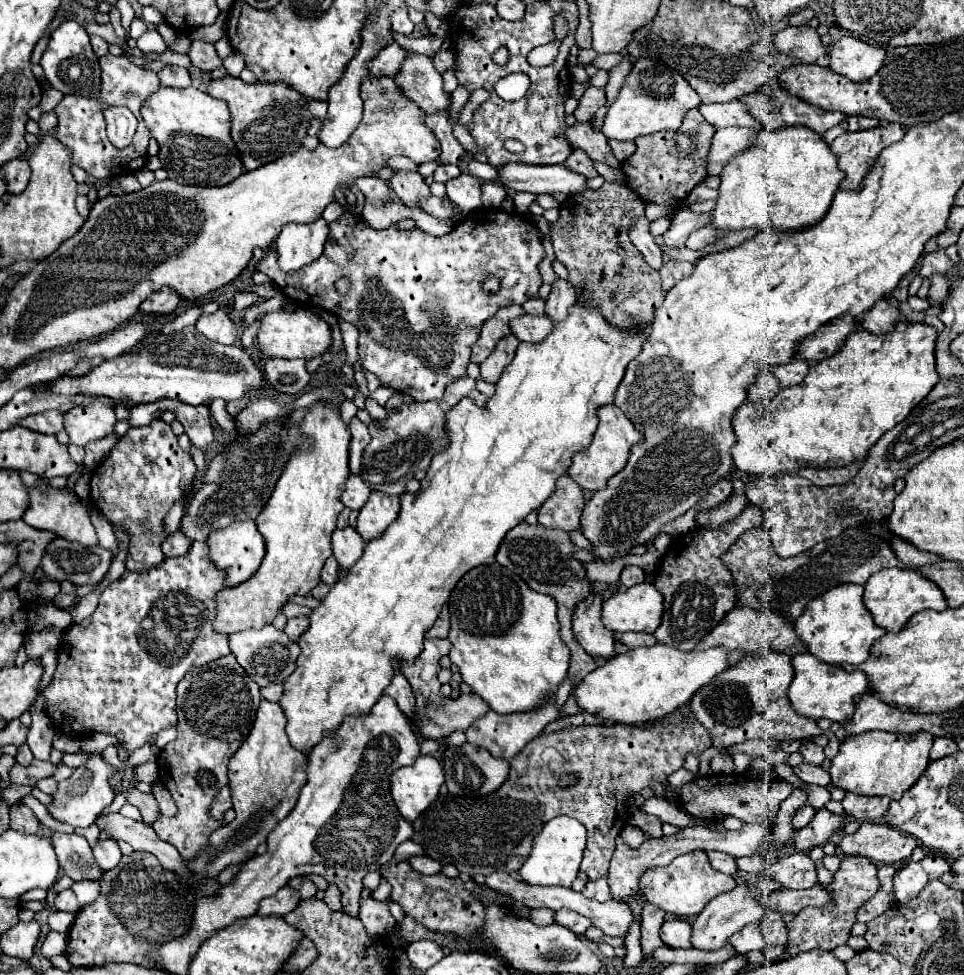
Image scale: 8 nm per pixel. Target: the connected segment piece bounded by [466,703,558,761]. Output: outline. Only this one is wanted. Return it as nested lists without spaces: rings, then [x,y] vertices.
[[[554,703],[550,705],[544,705],[540,707],[538,711],[532,711],[532,713],[513,713],[508,715],[498,715],[494,711],[488,711],[484,717],[476,719],[470,729],[466,731],[466,737],[468,737],[468,743],[476,745],[476,747],[482,747],[482,749],[488,749],[490,755],[498,757],[498,759],[506,759],[506,761],[512,761],[528,741],[532,741],[534,737],[538,737],[544,727],[552,721],[558,719],[558,709]]]

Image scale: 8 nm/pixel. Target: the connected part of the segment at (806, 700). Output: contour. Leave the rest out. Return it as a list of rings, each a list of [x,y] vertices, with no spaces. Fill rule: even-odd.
[[[812,653],[792,657],[792,667],[794,667],[794,679],[788,689],[788,699],[800,715],[806,715],[812,719],[826,717],[836,723],[848,721],[856,707],[854,697],[864,695],[868,689],[868,679],[862,671],[854,670],[848,673],[842,667],[834,667],[816,659]]]

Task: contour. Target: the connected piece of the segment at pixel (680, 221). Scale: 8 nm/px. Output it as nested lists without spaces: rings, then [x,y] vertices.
[[[686,209],[676,211],[676,215],[672,217],[670,229],[662,235],[662,237],[664,237],[664,243],[666,243],[666,245],[672,245],[672,247],[684,247],[688,235],[690,235],[692,231],[702,229],[702,227],[708,223],[708,219],[710,219],[710,213],[698,215],[698,213],[686,211]]]

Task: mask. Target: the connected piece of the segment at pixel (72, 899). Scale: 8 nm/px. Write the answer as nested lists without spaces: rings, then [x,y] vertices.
[[[72,889],[60,891],[60,893],[56,895],[54,909],[58,909],[58,911],[72,911],[72,913],[76,913],[76,911],[78,911],[78,903],[76,903],[76,895],[74,895],[74,891],[72,891]]]

